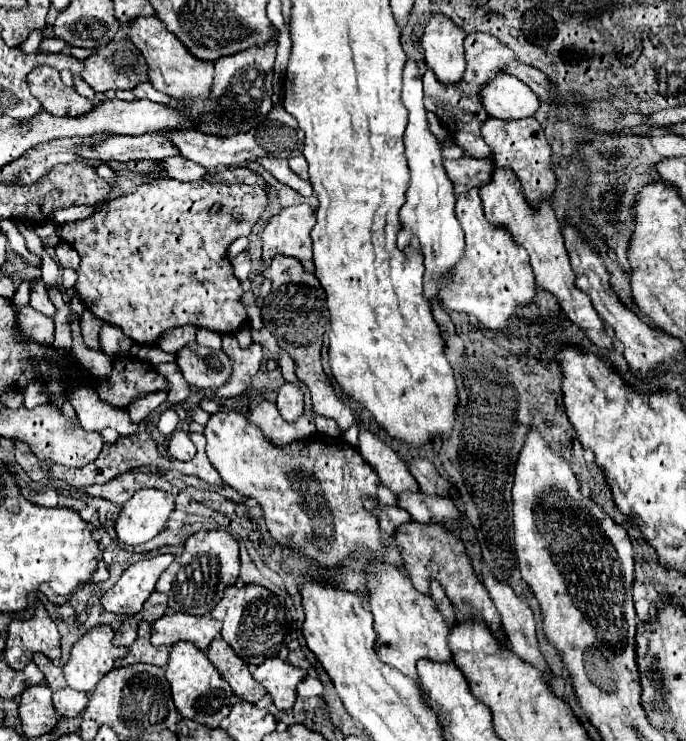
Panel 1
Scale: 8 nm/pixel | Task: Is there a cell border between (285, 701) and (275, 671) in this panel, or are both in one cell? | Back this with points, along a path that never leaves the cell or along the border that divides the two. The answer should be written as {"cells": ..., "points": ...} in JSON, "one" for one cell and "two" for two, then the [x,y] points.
{"cells":"one","points":[[288,702]]}

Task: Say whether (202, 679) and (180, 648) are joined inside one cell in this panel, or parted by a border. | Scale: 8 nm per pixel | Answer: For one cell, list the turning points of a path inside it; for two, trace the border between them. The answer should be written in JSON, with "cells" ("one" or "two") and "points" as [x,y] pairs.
{"cells":"one","points":[[178,656]]}

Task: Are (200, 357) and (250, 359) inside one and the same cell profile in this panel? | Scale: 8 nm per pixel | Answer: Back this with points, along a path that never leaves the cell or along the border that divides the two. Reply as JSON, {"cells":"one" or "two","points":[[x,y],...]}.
{"cells":"two","points":[[214,392],[218,388],[225,386],[226,382],[230,380],[233,374],[233,360],[230,358],[230,355],[226,354],[226,351],[222,349]]}

